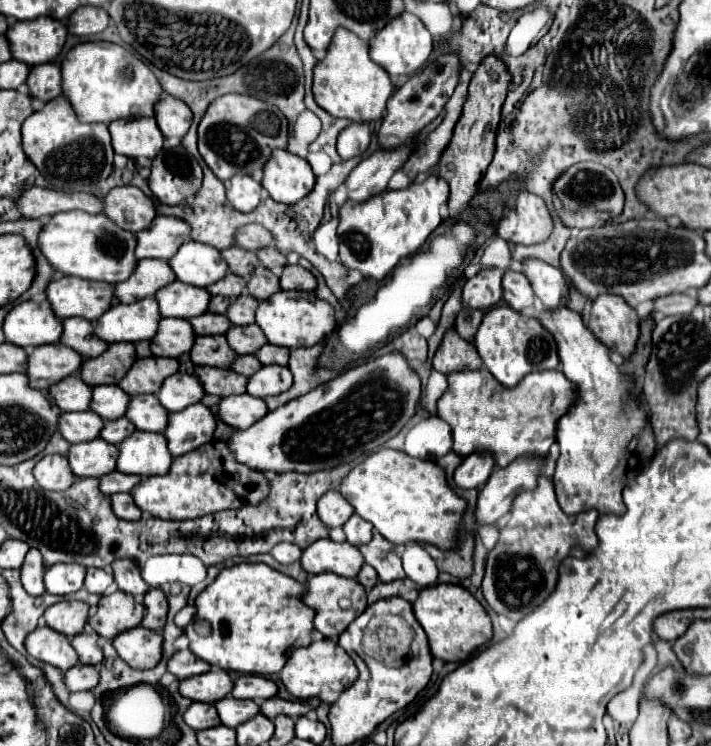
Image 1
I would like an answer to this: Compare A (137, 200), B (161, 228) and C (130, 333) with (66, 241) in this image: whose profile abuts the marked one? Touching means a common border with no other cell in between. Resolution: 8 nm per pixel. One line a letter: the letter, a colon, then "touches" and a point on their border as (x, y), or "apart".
A: touches (117, 225)
B: touches (135, 247)
C: apart

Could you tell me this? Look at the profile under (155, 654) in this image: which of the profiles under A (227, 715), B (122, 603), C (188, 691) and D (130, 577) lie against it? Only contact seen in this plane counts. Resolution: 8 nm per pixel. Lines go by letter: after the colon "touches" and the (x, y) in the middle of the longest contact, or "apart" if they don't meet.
A: apart
B: touches (126, 630)
C: apart
D: apart

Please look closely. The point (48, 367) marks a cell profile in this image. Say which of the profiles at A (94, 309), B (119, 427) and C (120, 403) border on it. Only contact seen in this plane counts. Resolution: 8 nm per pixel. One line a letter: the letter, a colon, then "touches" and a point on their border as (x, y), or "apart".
A: apart
B: apart
C: apart

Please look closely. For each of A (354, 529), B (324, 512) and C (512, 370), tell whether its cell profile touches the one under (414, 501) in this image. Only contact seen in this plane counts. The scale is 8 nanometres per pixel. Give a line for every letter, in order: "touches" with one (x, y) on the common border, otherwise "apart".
A: touches (365, 520)
B: touches (346, 499)
C: apart

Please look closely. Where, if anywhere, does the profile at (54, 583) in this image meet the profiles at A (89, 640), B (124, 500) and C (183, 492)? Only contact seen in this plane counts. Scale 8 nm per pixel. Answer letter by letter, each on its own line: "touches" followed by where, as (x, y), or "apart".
A: apart
B: apart
C: apart

